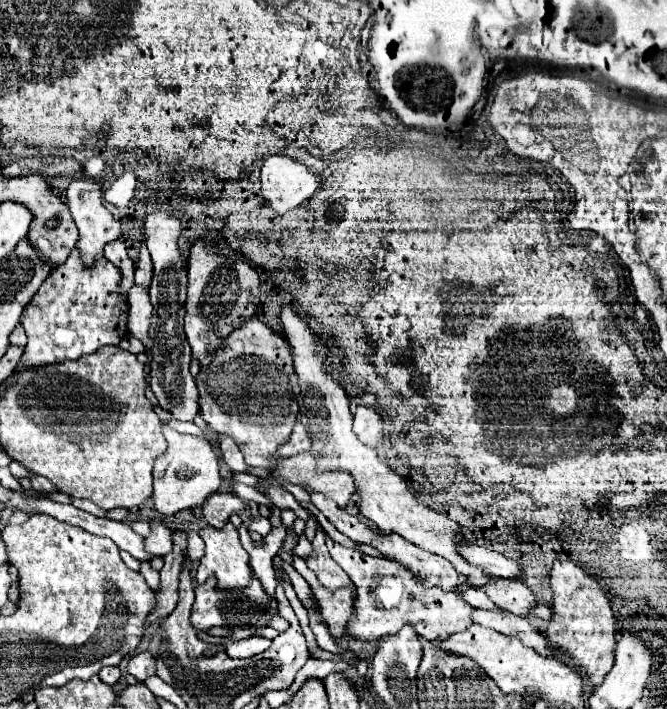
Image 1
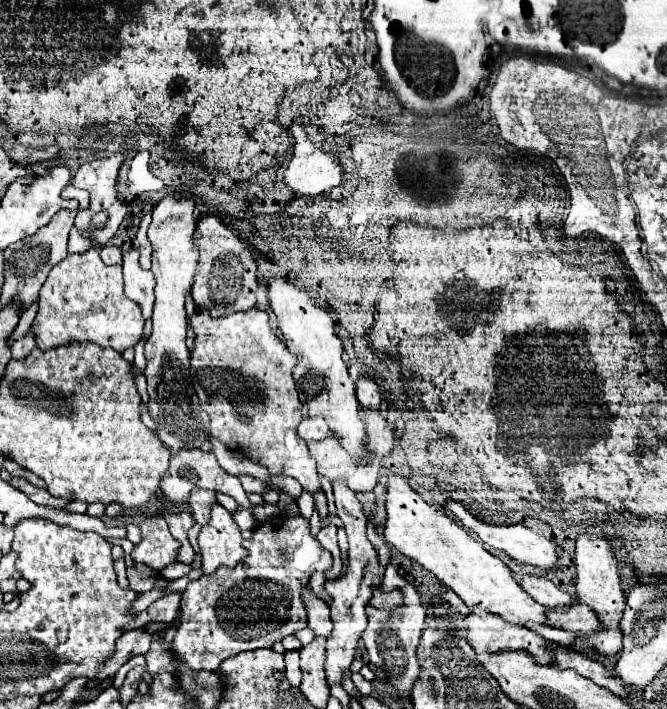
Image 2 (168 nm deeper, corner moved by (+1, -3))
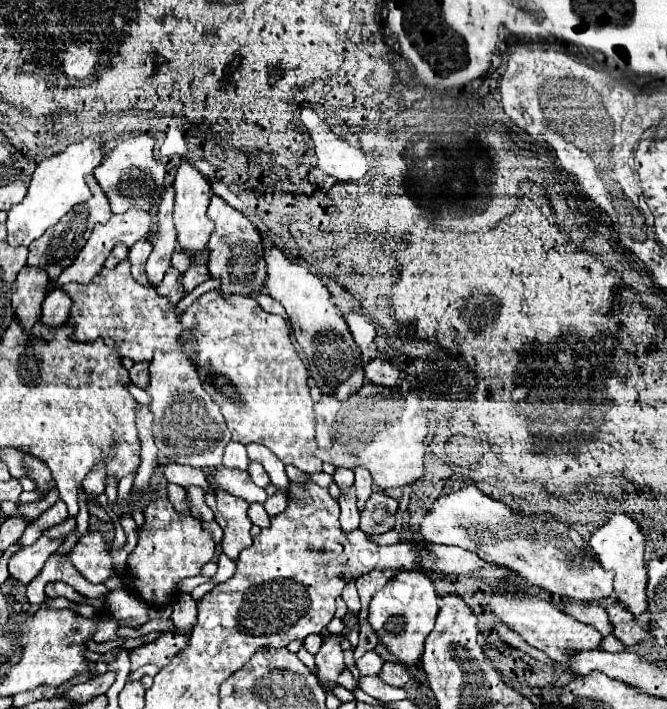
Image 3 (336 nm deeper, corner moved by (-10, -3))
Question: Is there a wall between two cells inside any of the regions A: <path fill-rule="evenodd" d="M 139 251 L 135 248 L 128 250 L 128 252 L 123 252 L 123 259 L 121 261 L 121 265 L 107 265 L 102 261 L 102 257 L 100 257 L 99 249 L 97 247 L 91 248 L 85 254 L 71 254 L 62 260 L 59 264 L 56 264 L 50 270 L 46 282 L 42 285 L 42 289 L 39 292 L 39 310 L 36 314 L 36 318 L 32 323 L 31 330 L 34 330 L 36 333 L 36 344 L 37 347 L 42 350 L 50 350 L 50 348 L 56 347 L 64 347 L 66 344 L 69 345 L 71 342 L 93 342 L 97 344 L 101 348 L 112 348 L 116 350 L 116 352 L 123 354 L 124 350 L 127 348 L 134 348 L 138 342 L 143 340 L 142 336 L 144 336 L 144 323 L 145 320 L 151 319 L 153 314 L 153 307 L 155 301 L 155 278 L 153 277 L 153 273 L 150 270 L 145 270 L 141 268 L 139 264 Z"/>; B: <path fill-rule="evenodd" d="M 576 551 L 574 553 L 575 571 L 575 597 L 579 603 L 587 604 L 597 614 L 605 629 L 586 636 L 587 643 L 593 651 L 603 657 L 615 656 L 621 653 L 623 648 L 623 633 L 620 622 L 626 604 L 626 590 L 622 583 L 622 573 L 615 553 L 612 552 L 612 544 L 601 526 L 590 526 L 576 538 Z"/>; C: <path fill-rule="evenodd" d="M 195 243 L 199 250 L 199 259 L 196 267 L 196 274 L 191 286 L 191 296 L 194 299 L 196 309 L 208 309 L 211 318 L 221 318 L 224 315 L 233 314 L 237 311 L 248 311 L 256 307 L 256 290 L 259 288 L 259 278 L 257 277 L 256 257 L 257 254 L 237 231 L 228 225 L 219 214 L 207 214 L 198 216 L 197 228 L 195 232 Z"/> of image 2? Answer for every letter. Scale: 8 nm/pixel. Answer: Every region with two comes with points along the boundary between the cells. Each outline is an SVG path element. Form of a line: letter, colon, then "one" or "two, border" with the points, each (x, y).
A: two, border (121, 264), (124, 294), (140, 307), (142, 316), (145, 319)
B: one
C: one

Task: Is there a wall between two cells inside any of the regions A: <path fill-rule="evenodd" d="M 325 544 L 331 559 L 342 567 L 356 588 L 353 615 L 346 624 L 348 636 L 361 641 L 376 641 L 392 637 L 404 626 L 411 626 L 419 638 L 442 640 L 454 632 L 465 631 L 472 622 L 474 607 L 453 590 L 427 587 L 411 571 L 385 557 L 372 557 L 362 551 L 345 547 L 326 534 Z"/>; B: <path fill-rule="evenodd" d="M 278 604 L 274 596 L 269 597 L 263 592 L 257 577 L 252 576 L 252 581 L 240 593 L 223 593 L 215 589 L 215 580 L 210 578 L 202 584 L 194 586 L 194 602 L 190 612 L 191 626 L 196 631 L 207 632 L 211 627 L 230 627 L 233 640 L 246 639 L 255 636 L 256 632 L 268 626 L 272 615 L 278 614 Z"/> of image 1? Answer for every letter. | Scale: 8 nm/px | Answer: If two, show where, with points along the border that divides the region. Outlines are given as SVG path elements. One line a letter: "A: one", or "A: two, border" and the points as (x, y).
A: one
B: one

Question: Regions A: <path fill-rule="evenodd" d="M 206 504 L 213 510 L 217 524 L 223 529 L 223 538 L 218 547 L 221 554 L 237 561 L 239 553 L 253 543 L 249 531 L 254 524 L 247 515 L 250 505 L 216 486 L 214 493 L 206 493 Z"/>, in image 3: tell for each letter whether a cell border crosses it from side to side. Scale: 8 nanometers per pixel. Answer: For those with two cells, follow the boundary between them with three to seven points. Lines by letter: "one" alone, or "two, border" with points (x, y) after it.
A: one

